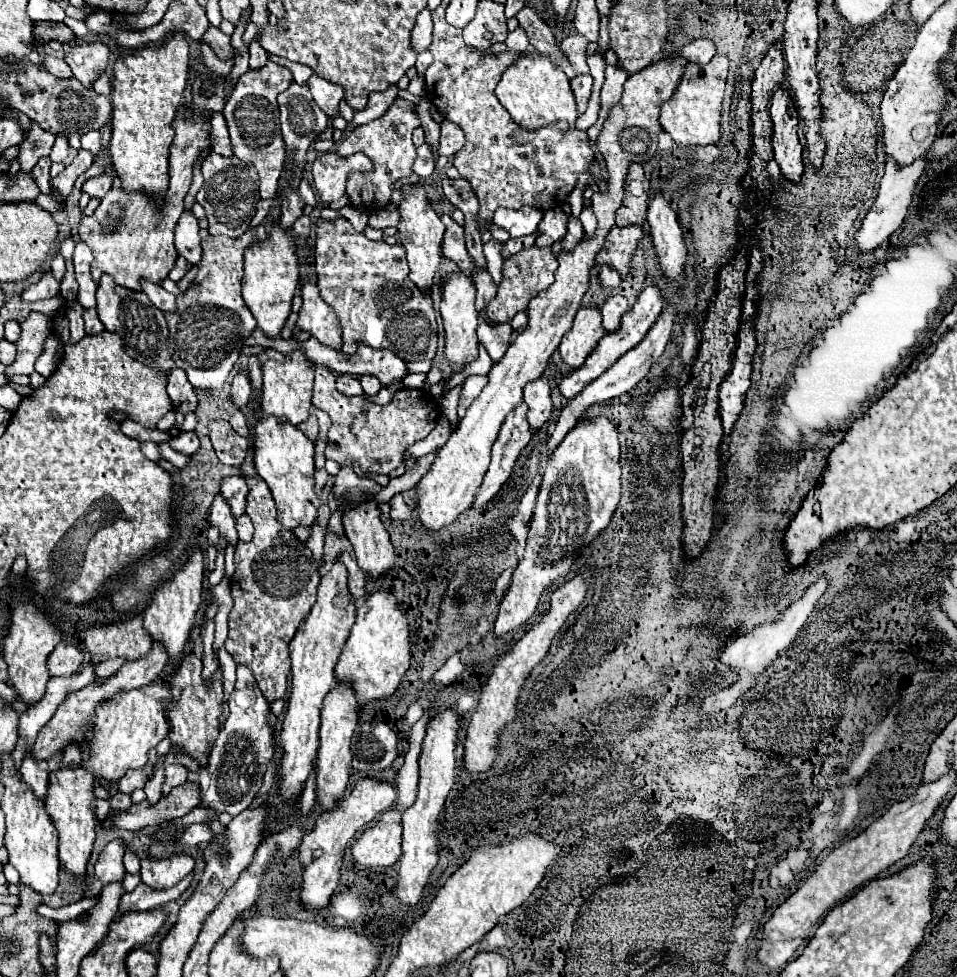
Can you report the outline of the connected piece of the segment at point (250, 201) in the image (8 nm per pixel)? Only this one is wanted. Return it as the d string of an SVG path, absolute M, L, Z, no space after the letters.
M208 153L200 163L204 185L196 193L196 201L206 209L208 233L210 235L228 235L230 239L238 239L242 233L250 229L250 221L256 213L258 195L258 177L252 163L242 163L238 157L222 157L218 153Z

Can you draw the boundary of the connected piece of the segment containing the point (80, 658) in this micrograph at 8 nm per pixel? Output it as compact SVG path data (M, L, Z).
M60 641L50 655L48 671L50 675L72 675L84 663L84 653L72 641Z

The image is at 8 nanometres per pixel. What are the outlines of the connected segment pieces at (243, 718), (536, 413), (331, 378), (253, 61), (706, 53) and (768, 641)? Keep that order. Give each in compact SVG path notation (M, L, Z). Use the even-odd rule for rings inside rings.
M244 665L236 669L238 681L230 695L230 717L226 719L224 731L220 731L216 743L212 745L208 763L200 769L200 787L202 787L202 807L214 811L230 813L232 817L248 809L262 787L262 777L270 759L274 757L270 727L266 727L266 711L270 711L266 697L258 689L252 671Z
M538 379L538 381L528 383L524 389L524 403L528 405L530 431L538 433L540 429L544 429L550 423L552 411L554 411L548 381Z
M315 366L312 405L326 411L332 419L328 431L326 459L342 463L360 463L364 471L384 473L394 471L404 457L404 451L428 437L440 417L440 403L424 389L398 389L388 405L368 403L366 397L346 397L336 389L336 375L322 367Z
M258 41L250 43L250 69L260 69L268 63L268 53L260 47Z
M696 39L688 45L682 47L680 55L684 59L688 59L690 63L696 63L696 65L706 65L714 55L716 55L716 47L710 39Z
M820 577L816 583L812 583L812 585L804 591L804 595L802 595L800 599L792 601L792 603L784 609L784 613L780 615L778 621L758 625L754 631L736 637L736 641L730 643L730 645L726 647L726 651L722 653L722 659L720 659L720 661L722 661L722 663L728 663L730 667L736 667L740 677L756 677L756 673L760 673L764 667L768 667L768 665L778 657L778 653L784 651L784 649L796 639L798 631L800 631L802 625L806 623L808 615L812 613L812 609L814 609L816 603L818 603L818 599L824 595L826 587L828 587L828 579L826 579L826 577Z

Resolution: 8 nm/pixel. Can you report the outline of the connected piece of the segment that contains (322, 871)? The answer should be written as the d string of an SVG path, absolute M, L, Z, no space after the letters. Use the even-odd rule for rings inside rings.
M364 777L364 779L356 781L356 785L348 797L340 799L334 809L324 811L318 817L314 829L308 835L304 835L304 839L298 847L298 861L304 867L304 875L302 875L304 885L302 885L300 897L304 901L306 911L316 911L316 909L328 905L328 901L338 885L338 879L340 879L340 865L344 859L346 845L350 843L350 839L354 839L354 835L364 825L372 823L380 813L384 813L390 805L394 805L394 799L396 799L396 791L388 781ZM314 849L322 849L322 855L318 859L312 857Z

